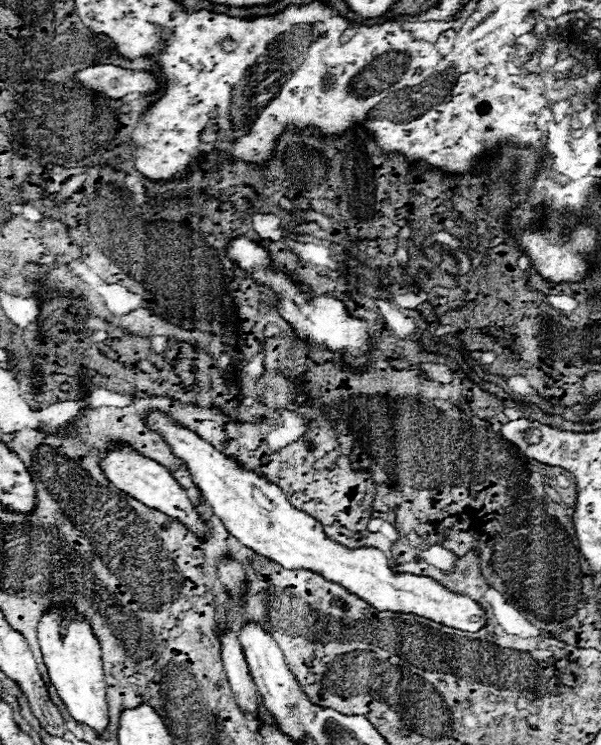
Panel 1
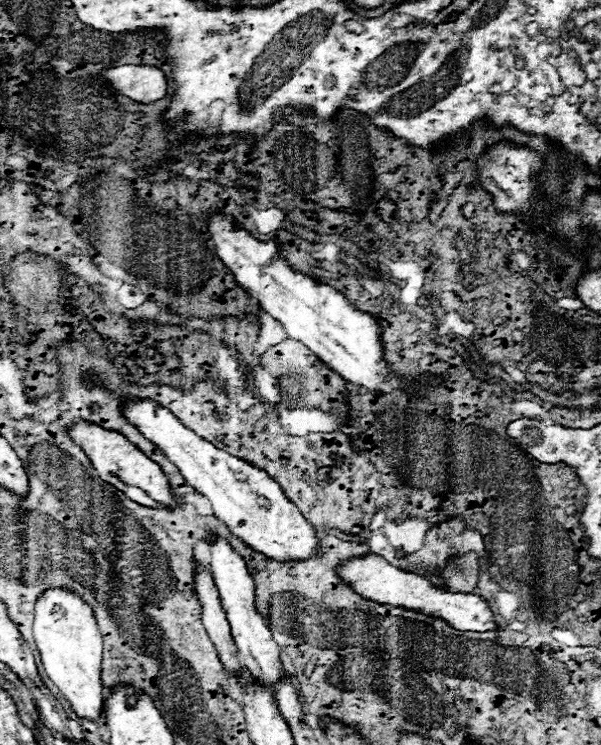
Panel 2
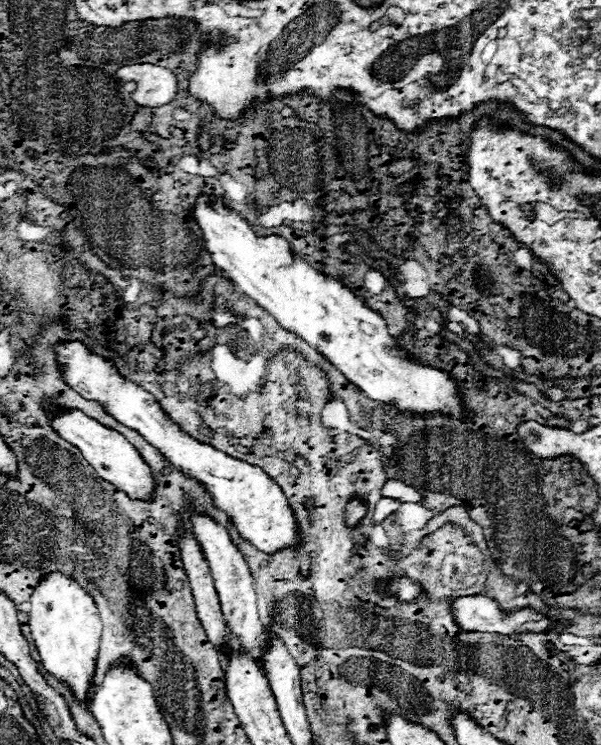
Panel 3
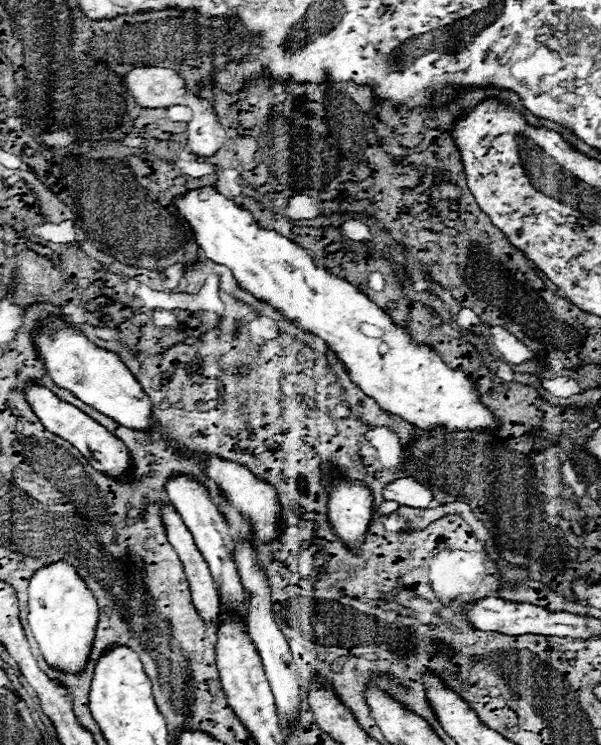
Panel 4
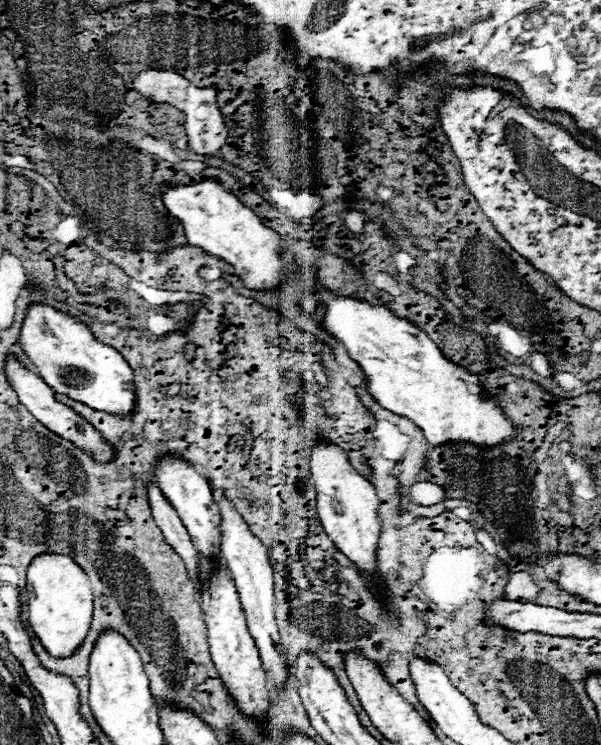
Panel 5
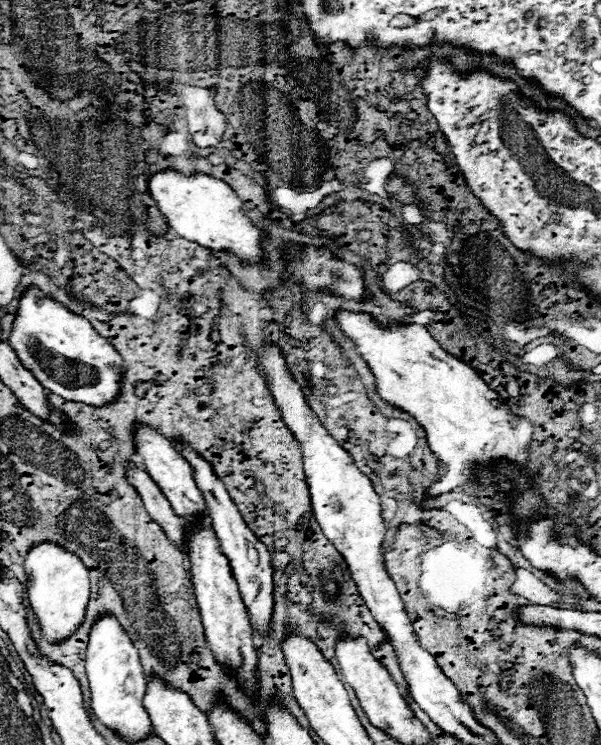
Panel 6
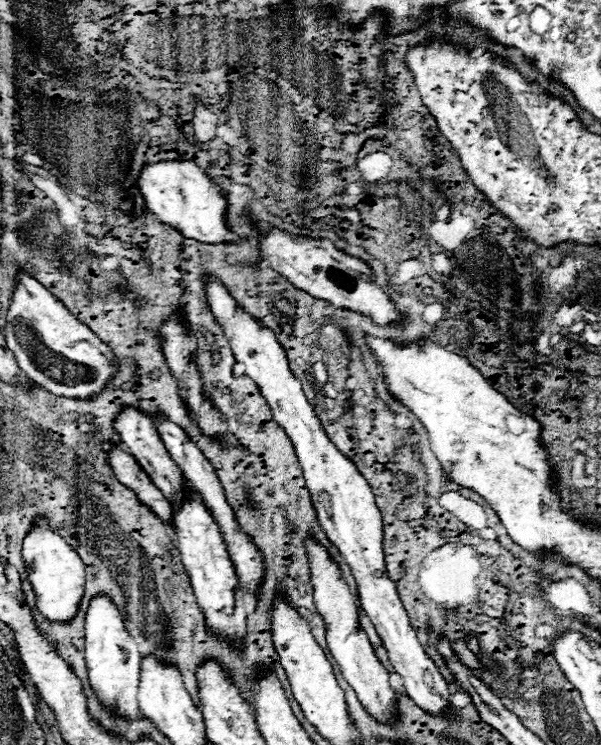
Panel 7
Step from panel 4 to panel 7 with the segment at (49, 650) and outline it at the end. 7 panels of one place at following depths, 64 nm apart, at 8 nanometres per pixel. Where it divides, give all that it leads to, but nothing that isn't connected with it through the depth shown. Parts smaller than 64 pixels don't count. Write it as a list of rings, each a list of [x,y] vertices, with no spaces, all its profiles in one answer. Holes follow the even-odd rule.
[[[46,518],[34,520],[30,526],[24,542],[22,542],[22,556],[30,570],[30,584],[38,598],[38,610],[50,620],[68,620],[76,614],[78,602],[84,596],[84,564],[80,556],[72,550],[70,544],[64,542],[60,534],[52,530]]]

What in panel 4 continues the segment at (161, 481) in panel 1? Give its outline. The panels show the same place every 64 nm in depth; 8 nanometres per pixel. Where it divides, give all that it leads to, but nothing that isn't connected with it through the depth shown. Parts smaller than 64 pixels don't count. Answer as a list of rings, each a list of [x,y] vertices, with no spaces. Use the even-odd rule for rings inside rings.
[[[36,382],[28,384],[24,388],[24,398],[30,404],[32,412],[40,418],[44,428],[48,428],[52,434],[68,440],[74,448],[78,448],[90,460],[90,464],[96,470],[116,476],[116,474],[120,474],[120,472],[124,472],[128,468],[130,456],[128,456],[128,450],[124,448],[124,444],[120,440],[116,440],[116,436],[112,436],[104,426],[100,426],[98,422],[88,418],[84,412],[80,412],[76,406],[58,400],[52,390],[48,390],[48,388],[44,388],[44,386],[36,384]]]

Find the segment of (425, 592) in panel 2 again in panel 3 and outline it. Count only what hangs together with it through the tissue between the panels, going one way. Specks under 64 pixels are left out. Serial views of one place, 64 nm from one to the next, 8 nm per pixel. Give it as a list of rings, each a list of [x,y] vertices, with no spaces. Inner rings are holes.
[[[400,578],[400,580],[392,580],[390,582],[390,592],[400,598],[400,600],[412,600],[414,596],[418,596],[420,592],[420,584],[412,584],[408,578]],[[462,596],[452,602],[452,614],[456,622],[470,632],[498,632],[498,634],[520,634],[520,632],[548,632],[552,620],[532,608],[502,610],[496,600],[488,596]]]

